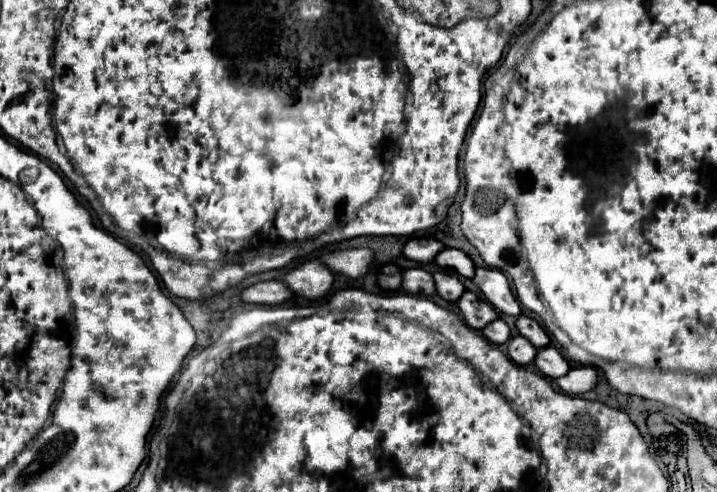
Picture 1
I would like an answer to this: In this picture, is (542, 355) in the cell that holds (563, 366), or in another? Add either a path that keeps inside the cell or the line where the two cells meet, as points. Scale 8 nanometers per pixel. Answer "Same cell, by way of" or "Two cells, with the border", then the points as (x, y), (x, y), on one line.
Same cell, by way of (546, 355)

